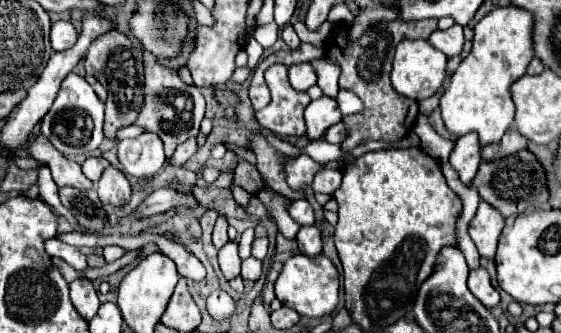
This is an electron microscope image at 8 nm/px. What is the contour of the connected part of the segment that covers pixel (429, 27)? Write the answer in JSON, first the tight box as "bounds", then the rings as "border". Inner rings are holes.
{"bounds":[326,19,438,165],"border":[[[422,19],[416,23],[404,23],[404,21],[386,21],[384,25],[374,25],[362,39],[350,41],[344,35],[336,35],[336,29],[332,31],[328,43],[326,43],[326,53],[338,61],[342,67],[340,75],[340,87],[346,87],[354,91],[362,103],[364,111],[356,115],[346,115],[342,121],[346,125],[346,139],[342,141],[342,151],[346,157],[346,165],[352,165],[354,157],[350,151],[358,147],[364,141],[384,141],[384,143],[398,143],[404,139],[412,125],[416,123],[418,117],[418,103],[414,103],[408,97],[402,97],[394,91],[390,83],[390,71],[392,71],[392,59],[394,59],[394,49],[402,39],[428,39],[432,31],[436,31],[438,19]]]}

